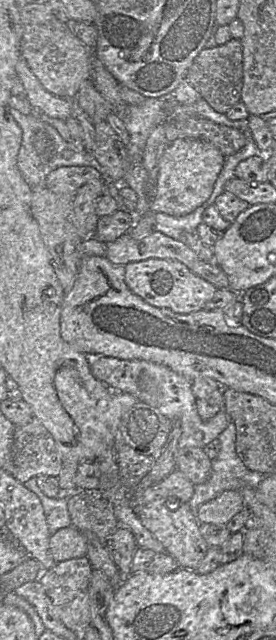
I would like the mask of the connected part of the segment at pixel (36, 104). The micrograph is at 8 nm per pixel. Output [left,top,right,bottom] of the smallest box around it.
[16,57,72,121]

